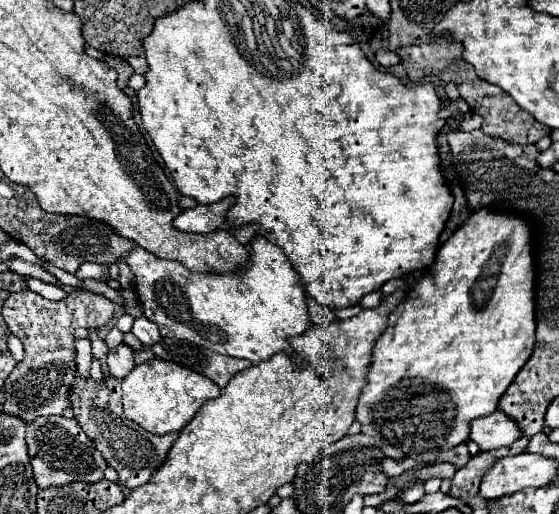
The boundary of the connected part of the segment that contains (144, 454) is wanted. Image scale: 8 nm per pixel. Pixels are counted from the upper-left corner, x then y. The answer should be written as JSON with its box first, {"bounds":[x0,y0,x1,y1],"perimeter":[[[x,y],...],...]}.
{"bounds":[70,377,178,489],"perimeter":[[[80,377],[74,379],[70,389],[72,411],[78,425],[86,431],[86,435],[94,441],[96,449],[104,455],[110,467],[114,467],[120,475],[120,483],[128,489],[136,489],[144,485],[150,475],[164,463],[172,443],[176,441],[178,433],[166,435],[152,435],[138,427],[134,421],[128,421],[122,411],[122,389],[118,379],[104,379],[104,381],[82,381]]]}

